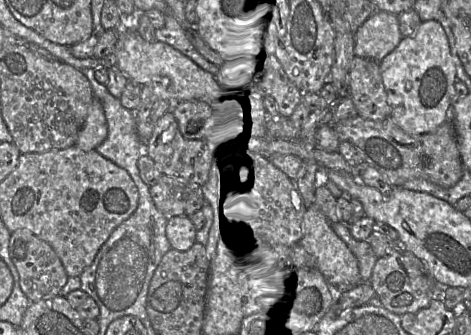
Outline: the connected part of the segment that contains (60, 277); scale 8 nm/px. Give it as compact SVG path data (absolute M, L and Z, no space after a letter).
M19 229L11 232L9 254L18 271L20 287L31 303L59 295L69 276L60 258L47 242L27 229Z

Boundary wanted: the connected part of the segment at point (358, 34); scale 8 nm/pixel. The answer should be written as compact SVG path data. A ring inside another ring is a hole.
M377 11L354 33L354 54L380 62L400 43L398 15Z

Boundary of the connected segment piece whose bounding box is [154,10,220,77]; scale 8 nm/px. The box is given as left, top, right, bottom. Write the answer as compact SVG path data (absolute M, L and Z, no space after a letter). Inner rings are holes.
M169 10L168 14L166 14L164 18L164 27L161 29L156 29L154 32L156 41L166 43L174 47L183 55L190 58L200 68L218 77L220 72L219 67L208 61L195 49L186 36L184 29Z

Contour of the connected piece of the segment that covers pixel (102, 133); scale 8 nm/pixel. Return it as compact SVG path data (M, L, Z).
M94 96L85 123L78 133L75 145L83 151L95 150L108 135L103 107Z

